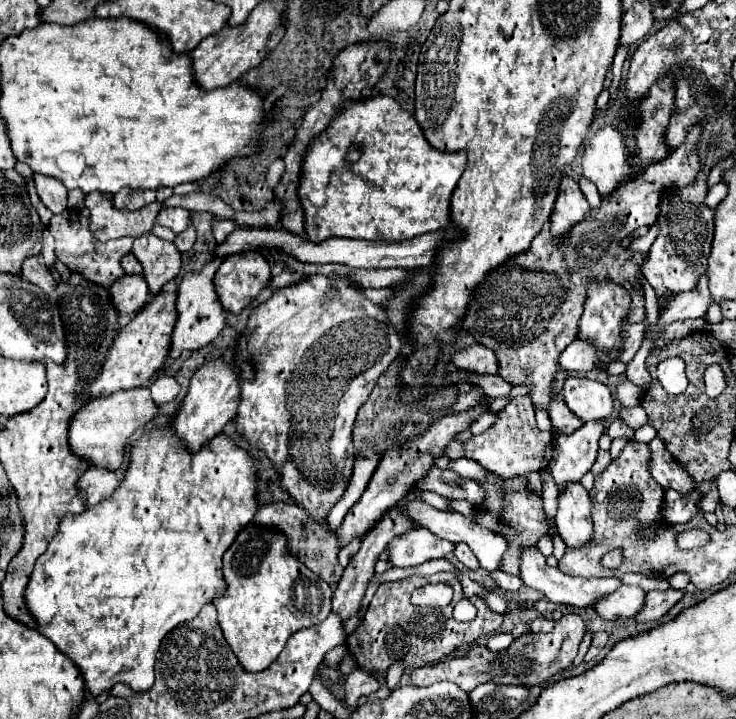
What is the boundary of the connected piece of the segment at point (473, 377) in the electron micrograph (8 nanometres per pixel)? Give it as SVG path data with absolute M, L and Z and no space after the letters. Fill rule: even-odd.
M469 373L467 381L471 385L477 385L479 389L483 389L489 397L501 397L507 395L511 391L511 383L503 381L499 375L479 375L479 373Z

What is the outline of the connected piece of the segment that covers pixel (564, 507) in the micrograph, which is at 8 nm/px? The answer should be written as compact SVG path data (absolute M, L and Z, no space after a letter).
M567 483L563 491L559 491L559 511L555 521L565 545L579 547L591 539L591 499L581 483Z

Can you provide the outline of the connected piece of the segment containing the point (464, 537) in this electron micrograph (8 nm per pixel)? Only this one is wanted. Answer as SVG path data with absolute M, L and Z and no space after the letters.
M409 501L409 503L403 503L403 515L407 515L407 519L413 523L413 527L423 527L423 529L429 529L433 535L441 537L441 539L447 539L451 543L467 543L473 551L473 555L477 557L479 565L487 571L497 571L499 569L499 559L503 557L503 551L507 549L507 543L503 543L503 537L501 535L493 535L493 531L487 531L485 527L479 527L475 525L469 517L461 515L461 513L453 513L453 511L439 511L423 501Z

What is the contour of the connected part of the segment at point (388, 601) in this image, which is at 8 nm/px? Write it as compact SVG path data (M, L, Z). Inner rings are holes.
M439 573L437 575L439 581L445 581L453 587L455 595L453 601L449 603L449 607L441 607L441 609L433 609L433 607L417 607L413 605L407 595L411 595L411 591L417 587L417 575L407 577L403 581L393 581L393 583L381 583L377 593L373 595L367 613L361 621L361 625L347 637L347 647L349 653L355 657L357 665L361 669L365 669L371 675L377 673L387 673L389 665L393 665L395 661L405 661L407 667L421 667L421 665L433 665L437 663L437 659L441 659L443 655L455 651L461 645L467 645L471 641L475 641L479 635L491 635L495 633L495 629L501 625L503 615L493 613L477 595L471 595L469 601L477 607L477 617L473 621L461 623L453 619L453 607L459 599L463 599L463 589L461 583L457 581L457 577L453 573Z

